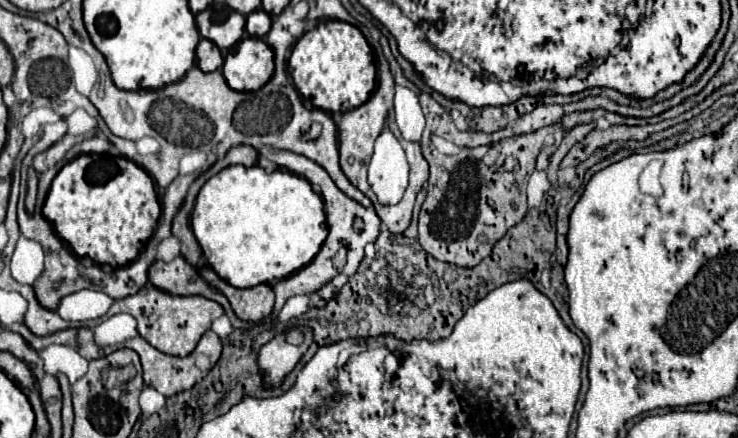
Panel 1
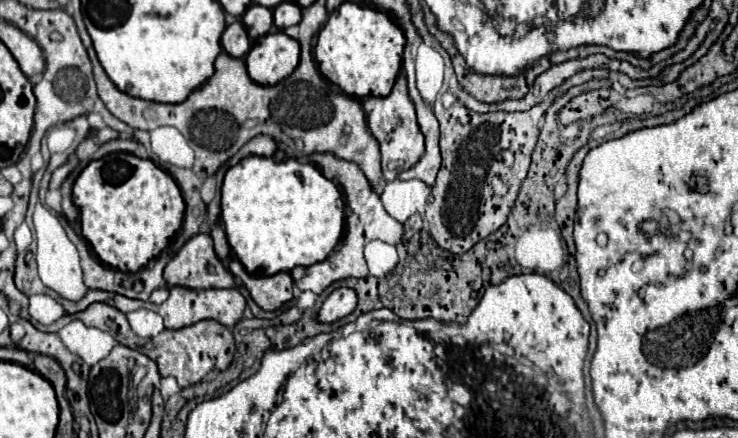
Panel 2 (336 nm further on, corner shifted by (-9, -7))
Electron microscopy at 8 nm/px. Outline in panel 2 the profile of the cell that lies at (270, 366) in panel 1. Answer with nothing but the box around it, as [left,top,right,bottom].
[318,287,358,323]

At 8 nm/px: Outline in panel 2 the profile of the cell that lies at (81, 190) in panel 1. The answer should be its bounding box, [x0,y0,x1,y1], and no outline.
[74,153,184,273]

